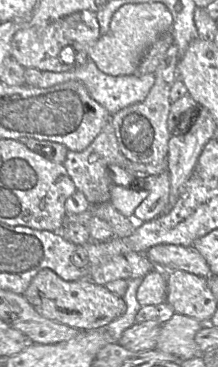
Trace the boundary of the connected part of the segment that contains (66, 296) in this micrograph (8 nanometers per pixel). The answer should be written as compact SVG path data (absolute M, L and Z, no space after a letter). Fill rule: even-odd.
M48 268L33 277L23 295L41 316L80 331L105 328L126 312L123 298L111 293L106 286L98 285L90 278L65 281Z

